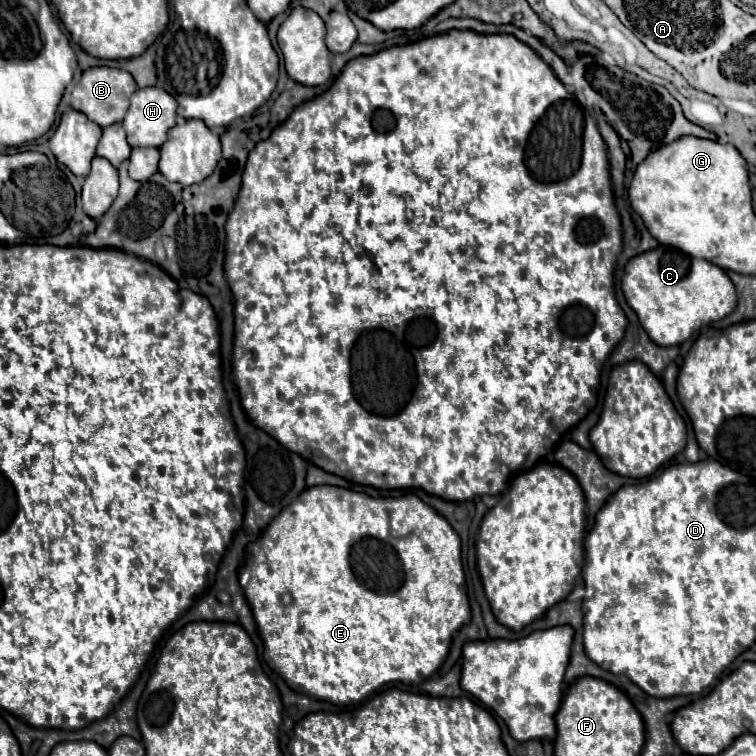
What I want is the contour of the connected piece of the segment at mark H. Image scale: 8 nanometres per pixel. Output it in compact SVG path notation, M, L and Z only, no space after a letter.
M158 86L138 88L130 98L130 108L122 124L128 134L128 144L132 144L132 148L142 146L158 148L166 140L166 132L176 124L176 100L168 92L164 92L164 88Z

